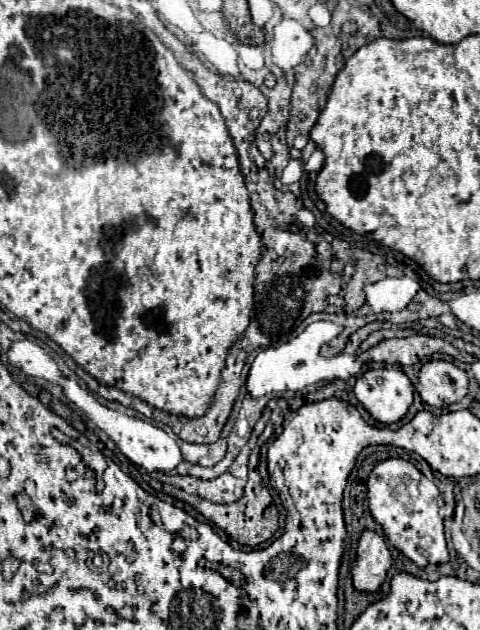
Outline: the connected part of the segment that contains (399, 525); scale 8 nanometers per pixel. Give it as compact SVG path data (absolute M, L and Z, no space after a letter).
M384 460L368 476L368 506L372 518L384 528L390 544L408 556L416 566L446 564L448 548L444 526L438 514L438 488L408 460Z

